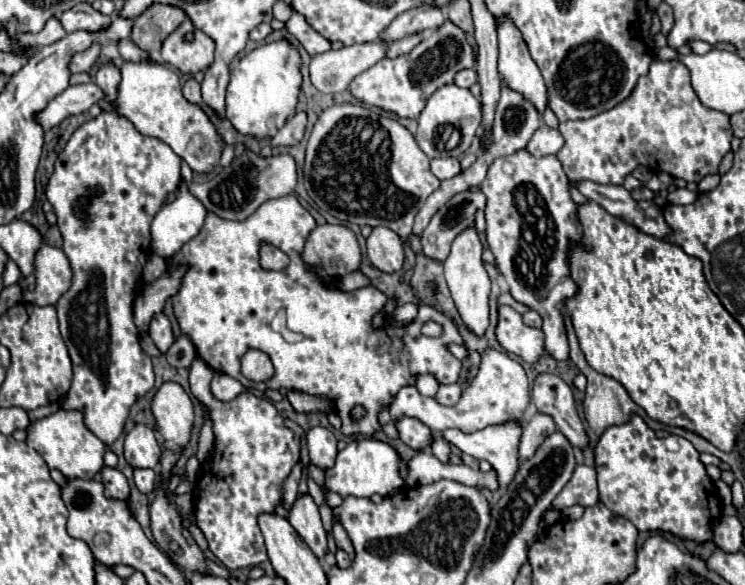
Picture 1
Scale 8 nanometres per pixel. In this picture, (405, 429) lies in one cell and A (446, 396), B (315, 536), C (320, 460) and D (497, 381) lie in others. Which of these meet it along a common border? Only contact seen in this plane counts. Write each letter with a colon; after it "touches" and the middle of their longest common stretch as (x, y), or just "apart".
A: apart
B: apart
C: apart
D: touches (417, 419)

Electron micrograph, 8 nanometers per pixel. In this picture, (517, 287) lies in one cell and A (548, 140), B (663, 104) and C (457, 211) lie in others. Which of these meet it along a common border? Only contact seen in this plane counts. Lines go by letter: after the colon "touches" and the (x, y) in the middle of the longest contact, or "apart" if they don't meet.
A: touches (538, 156)
B: touches (563, 169)
C: touches (484, 198)

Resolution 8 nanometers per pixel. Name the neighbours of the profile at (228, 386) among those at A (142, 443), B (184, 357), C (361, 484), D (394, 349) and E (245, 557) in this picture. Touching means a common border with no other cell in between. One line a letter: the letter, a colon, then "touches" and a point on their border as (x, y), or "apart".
A: apart
B: apart
C: apart
D: touches (232, 377)
E: touches (220, 399)

